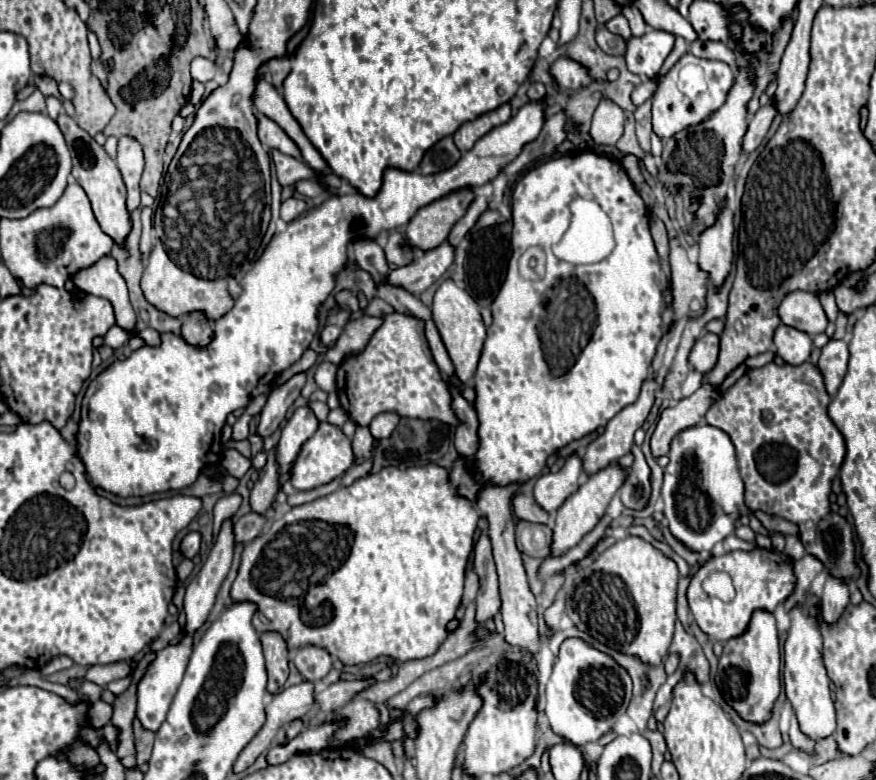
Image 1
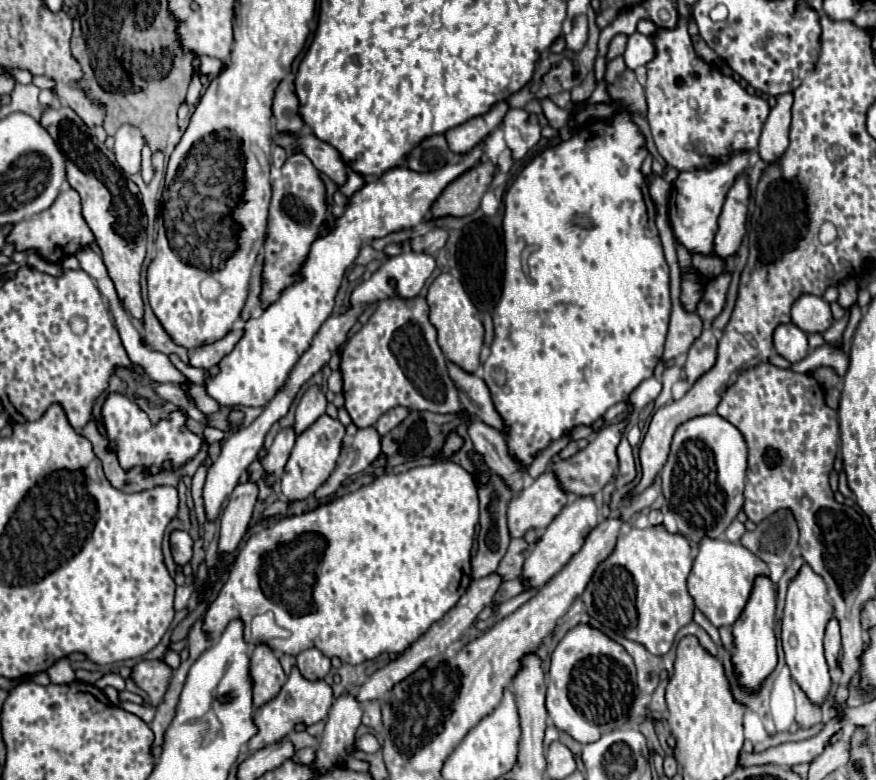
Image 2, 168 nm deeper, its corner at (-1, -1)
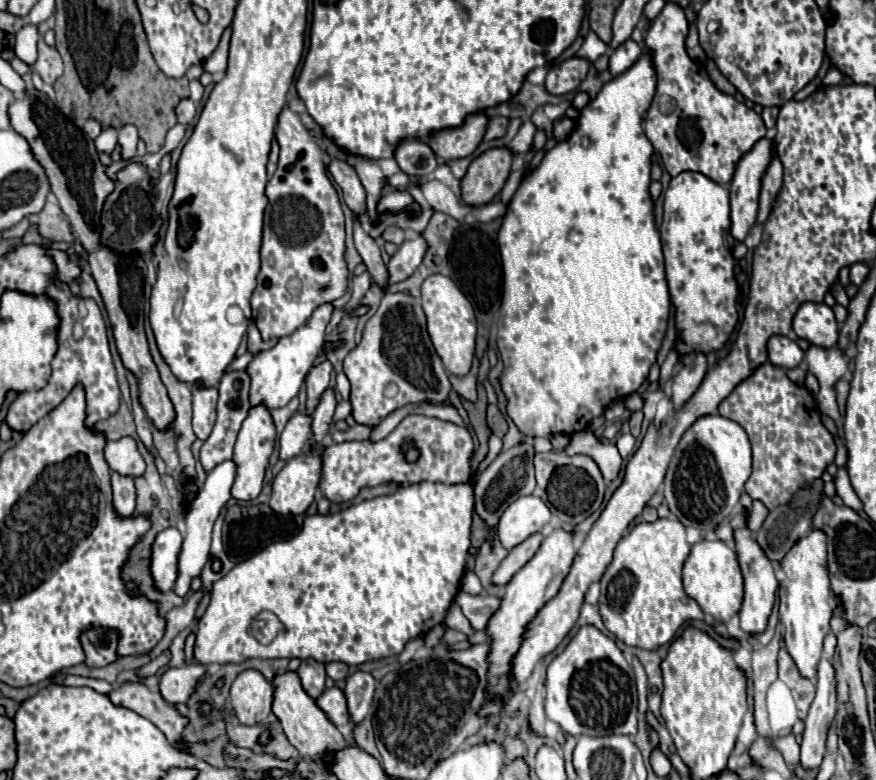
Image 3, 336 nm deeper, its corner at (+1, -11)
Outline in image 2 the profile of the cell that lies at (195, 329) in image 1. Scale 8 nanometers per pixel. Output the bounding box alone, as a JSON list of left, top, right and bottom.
[188,323,242,369]

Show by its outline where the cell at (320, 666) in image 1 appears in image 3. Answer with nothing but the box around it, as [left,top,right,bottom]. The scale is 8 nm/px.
[298,659,326,699]

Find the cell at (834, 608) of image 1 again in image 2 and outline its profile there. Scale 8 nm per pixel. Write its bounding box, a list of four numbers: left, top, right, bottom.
[824,617,842,669]

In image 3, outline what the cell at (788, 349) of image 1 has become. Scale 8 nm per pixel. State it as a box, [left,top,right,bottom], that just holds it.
[768,335,804,369]

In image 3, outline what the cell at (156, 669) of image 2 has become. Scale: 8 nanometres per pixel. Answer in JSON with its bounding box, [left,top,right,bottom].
[160,663,208,705]

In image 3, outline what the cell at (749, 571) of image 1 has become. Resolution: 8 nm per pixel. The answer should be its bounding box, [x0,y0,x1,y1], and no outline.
[682,539,742,623]

